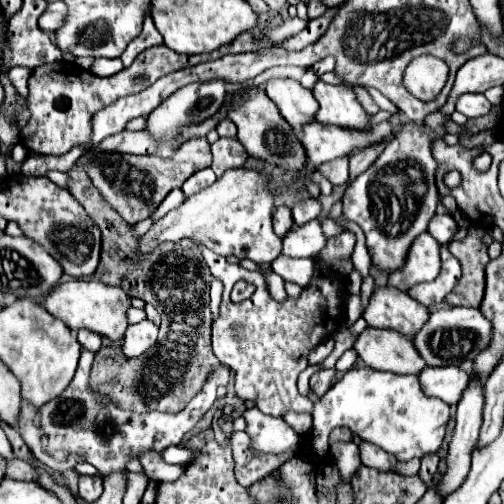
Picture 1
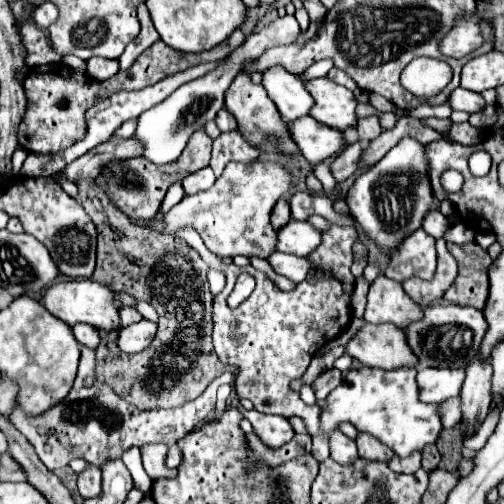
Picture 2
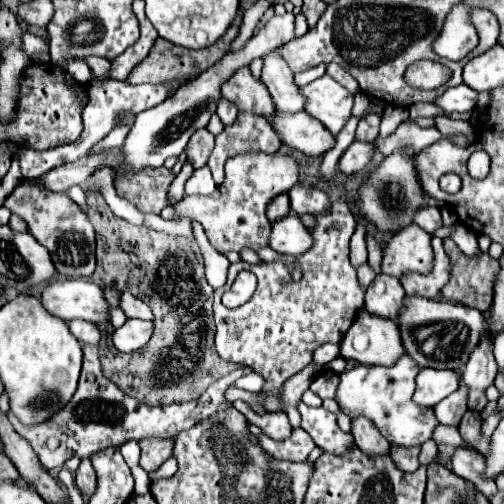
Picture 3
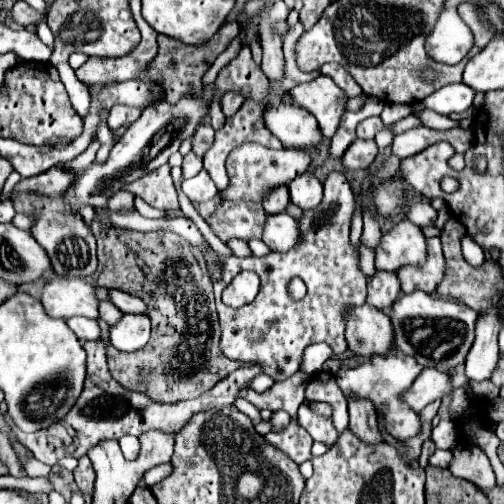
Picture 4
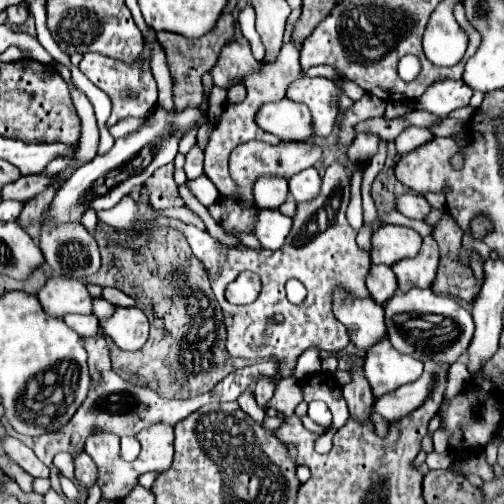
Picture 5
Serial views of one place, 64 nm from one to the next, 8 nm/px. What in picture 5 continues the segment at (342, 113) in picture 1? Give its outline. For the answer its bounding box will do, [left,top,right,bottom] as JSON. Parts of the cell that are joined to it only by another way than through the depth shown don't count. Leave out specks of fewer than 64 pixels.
[286,78,340,136]

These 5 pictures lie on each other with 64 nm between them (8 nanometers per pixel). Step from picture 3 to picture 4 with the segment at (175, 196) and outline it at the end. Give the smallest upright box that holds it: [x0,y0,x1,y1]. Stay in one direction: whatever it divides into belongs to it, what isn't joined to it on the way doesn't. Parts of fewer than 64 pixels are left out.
[182,154,202,178]

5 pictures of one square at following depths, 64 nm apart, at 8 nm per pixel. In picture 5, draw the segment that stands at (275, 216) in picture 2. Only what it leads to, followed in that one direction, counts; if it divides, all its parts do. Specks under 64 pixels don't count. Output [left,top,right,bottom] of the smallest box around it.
[254,178,288,210]

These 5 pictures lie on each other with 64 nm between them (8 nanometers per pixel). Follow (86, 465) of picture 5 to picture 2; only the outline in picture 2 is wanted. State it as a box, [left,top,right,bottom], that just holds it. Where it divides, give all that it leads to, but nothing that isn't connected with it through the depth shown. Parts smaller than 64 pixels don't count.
[78,466,102,498]

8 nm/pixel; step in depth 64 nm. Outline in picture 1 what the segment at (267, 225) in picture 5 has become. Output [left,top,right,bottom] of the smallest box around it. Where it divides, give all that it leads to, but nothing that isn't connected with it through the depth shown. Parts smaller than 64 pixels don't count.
[284,220,328,258]

